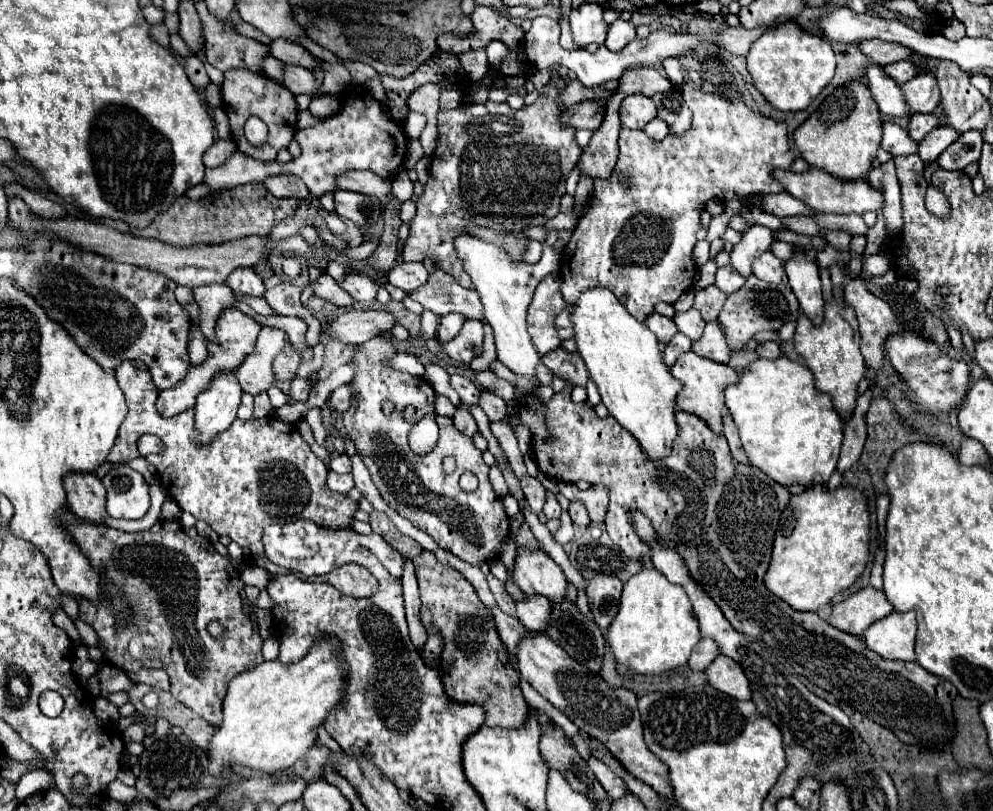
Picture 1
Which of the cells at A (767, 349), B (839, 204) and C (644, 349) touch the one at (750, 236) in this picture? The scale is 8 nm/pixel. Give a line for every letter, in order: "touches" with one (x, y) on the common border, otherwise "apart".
A: apart
B: apart
C: apart

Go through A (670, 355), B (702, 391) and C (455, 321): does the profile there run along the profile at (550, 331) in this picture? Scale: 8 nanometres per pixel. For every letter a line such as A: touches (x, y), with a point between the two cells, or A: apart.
A: apart
B: apart
C: apart

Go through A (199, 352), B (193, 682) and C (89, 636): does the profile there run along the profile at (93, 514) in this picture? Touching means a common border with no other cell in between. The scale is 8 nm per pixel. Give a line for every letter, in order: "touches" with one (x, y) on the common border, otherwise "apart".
A: apart
B: touches (83, 519)
C: apart

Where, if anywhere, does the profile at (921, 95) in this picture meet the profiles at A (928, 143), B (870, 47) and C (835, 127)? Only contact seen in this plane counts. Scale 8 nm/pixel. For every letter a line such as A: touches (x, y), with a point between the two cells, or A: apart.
A: apart
B: apart
C: apart

